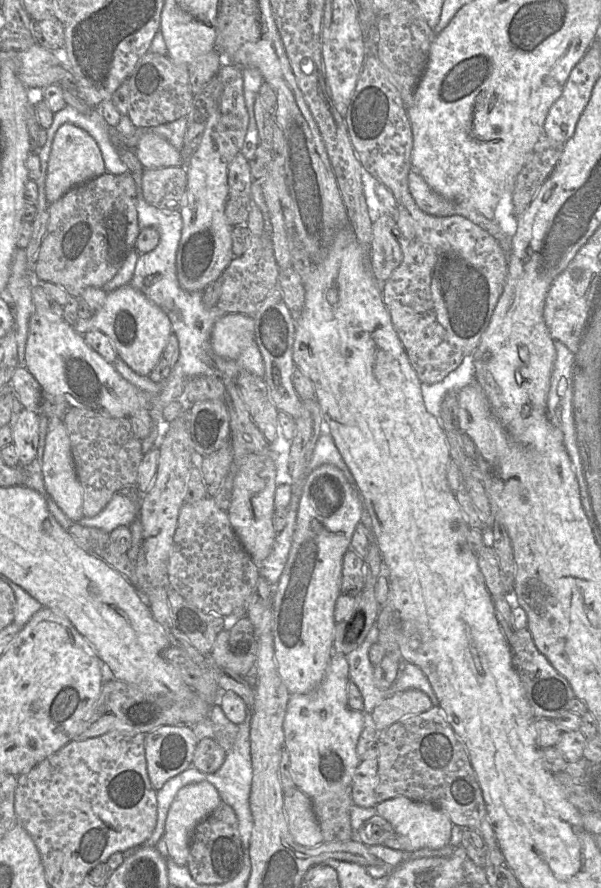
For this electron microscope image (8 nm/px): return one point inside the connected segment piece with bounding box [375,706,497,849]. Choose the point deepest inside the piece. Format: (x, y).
(420, 757)

